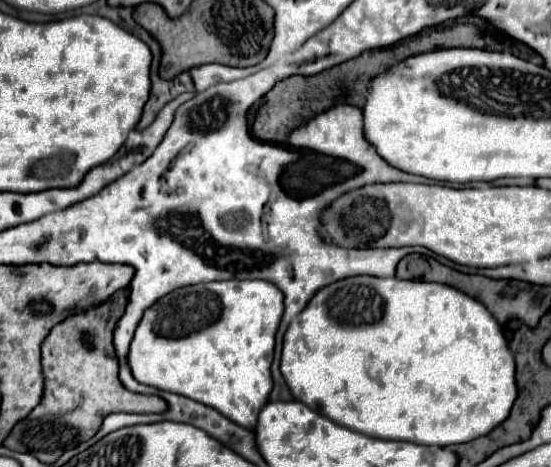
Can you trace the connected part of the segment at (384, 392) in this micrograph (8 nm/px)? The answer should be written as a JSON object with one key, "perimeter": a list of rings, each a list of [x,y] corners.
{"perimeter":[[[352,276],[324,286],[284,334],[280,370],[300,402],[366,436],[450,446],[486,436],[502,424],[518,396],[516,360],[490,310],[448,284]]]}

